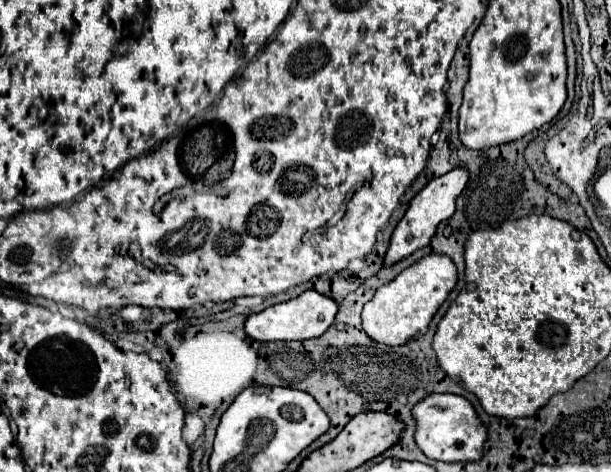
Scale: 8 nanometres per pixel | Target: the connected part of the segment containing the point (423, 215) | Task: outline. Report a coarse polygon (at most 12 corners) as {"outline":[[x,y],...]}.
{"outline":[[466,169],[432,179],[396,225],[384,265],[426,247],[452,217]]}

